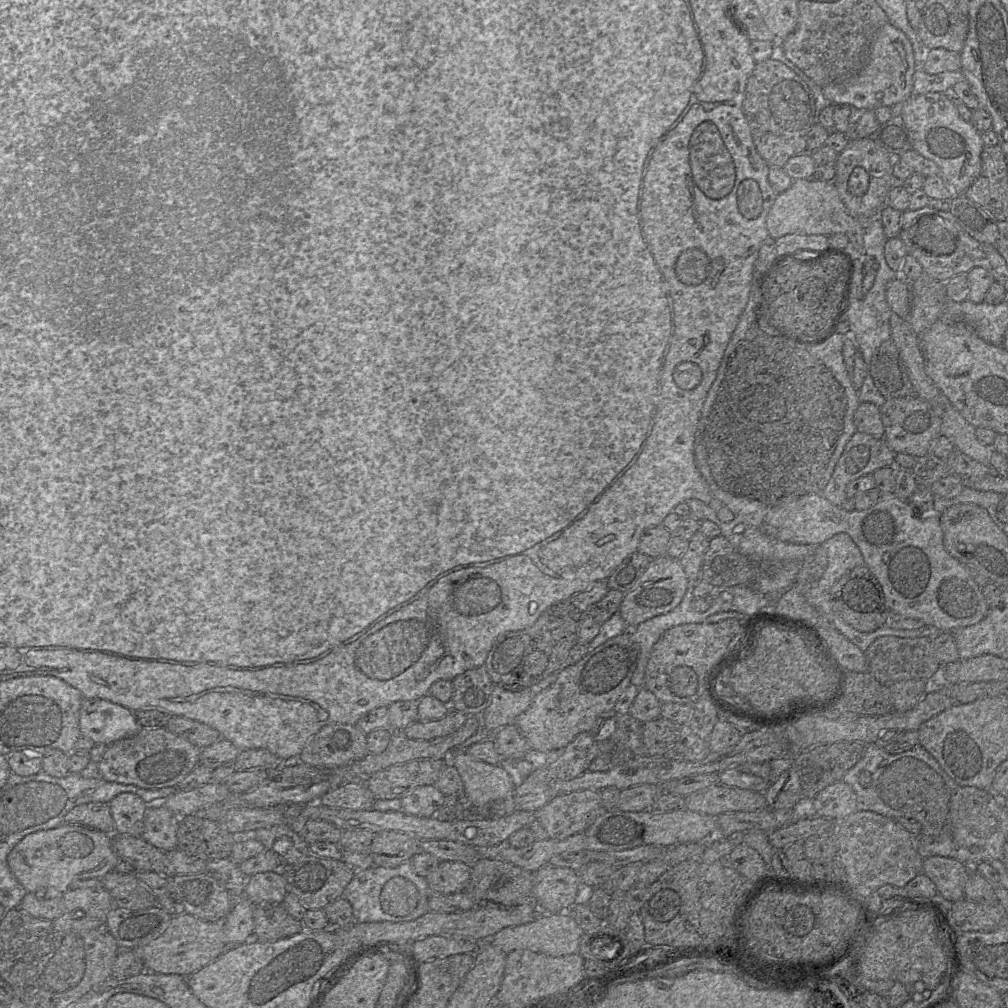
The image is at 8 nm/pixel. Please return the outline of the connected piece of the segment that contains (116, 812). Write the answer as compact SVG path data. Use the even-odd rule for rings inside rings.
M130 792L118 794L108 804L114 820L114 833L141 836L148 804Z

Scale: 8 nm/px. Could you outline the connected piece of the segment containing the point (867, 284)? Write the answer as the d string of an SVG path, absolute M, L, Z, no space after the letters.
M881 213L865 226L864 254L852 253L854 274L850 290L849 308L846 319L850 335L856 342L863 360L868 365L874 351L887 339L891 338L890 318L892 311L886 301L887 285L896 277L896 273L888 266L884 256L886 236L883 232Z

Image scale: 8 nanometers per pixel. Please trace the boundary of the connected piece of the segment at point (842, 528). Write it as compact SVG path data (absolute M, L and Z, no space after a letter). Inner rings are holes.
M821 493L783 499L769 507L764 519L764 533L777 540L820 546L835 534L849 535L858 546L864 564L880 584L886 605L893 613L918 619L939 631L953 631L980 622L990 609L981 587L970 577L967 567L945 549L939 514L919 516L908 502L901 501L894 493L880 493L878 501L865 510L846 511L830 503Z

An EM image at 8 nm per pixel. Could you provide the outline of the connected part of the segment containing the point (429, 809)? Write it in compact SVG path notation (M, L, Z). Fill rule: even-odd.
M424 785L401 798L401 810L418 817L433 817L445 800L446 796L435 785Z

